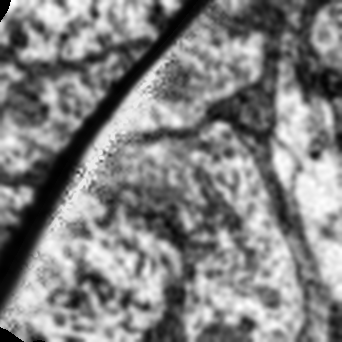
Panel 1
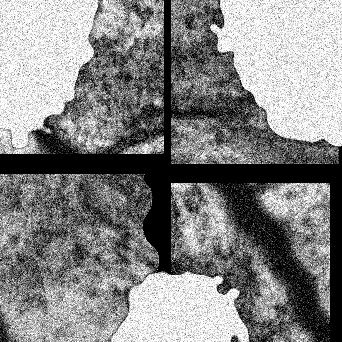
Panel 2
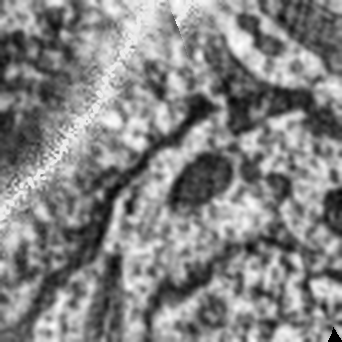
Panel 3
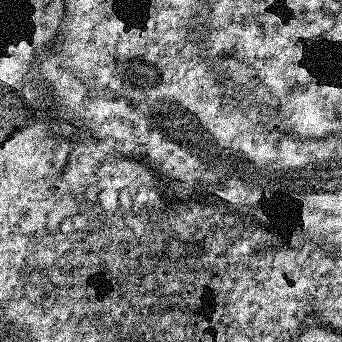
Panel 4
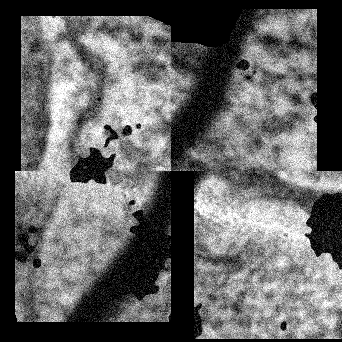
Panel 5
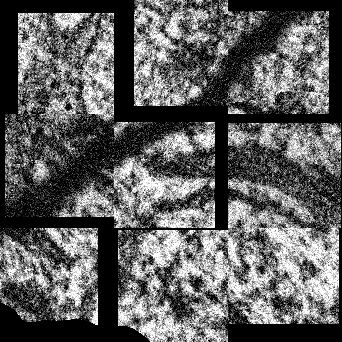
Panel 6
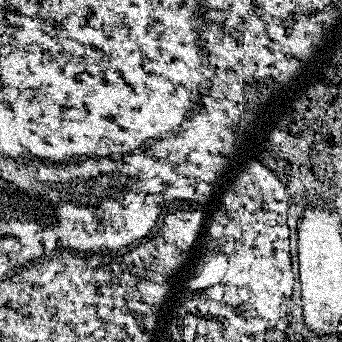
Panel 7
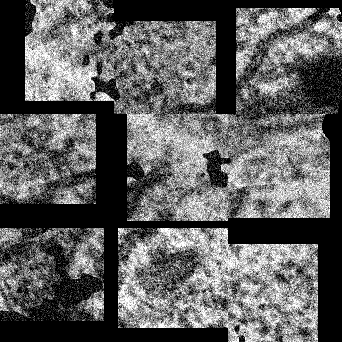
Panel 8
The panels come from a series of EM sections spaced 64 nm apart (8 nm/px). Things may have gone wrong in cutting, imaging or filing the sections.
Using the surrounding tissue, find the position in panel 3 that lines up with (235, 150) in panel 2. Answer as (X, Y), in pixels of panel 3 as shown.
(123, 277)

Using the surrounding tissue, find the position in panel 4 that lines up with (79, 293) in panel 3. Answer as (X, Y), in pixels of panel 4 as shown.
(317, 208)

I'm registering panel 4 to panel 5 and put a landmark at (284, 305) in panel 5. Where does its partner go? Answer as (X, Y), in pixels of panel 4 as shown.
(247, 290)

